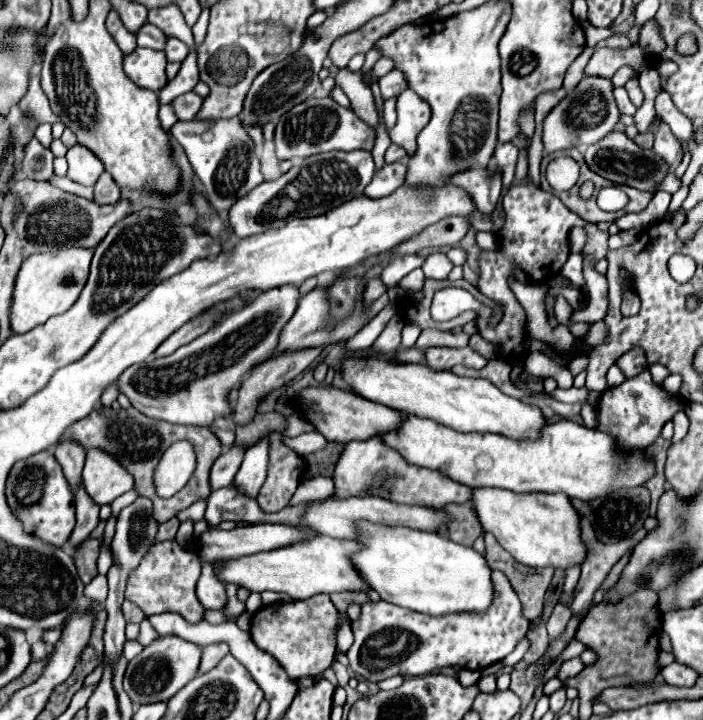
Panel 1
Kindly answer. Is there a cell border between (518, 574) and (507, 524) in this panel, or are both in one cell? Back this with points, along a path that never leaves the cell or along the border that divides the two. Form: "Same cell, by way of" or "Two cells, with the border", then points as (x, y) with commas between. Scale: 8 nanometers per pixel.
Two cells, with the border (486, 533), (491, 533), (496, 538), (496, 541), (518, 563), (533, 568), (555, 568)

